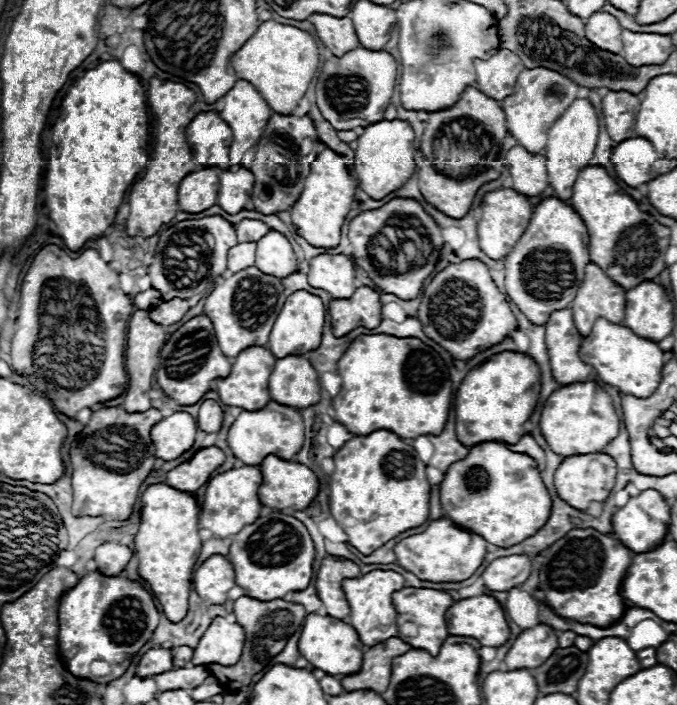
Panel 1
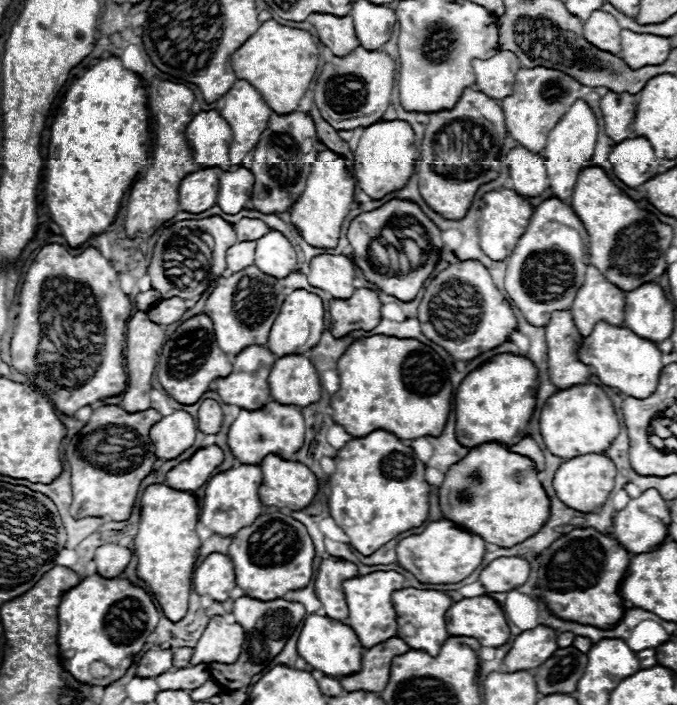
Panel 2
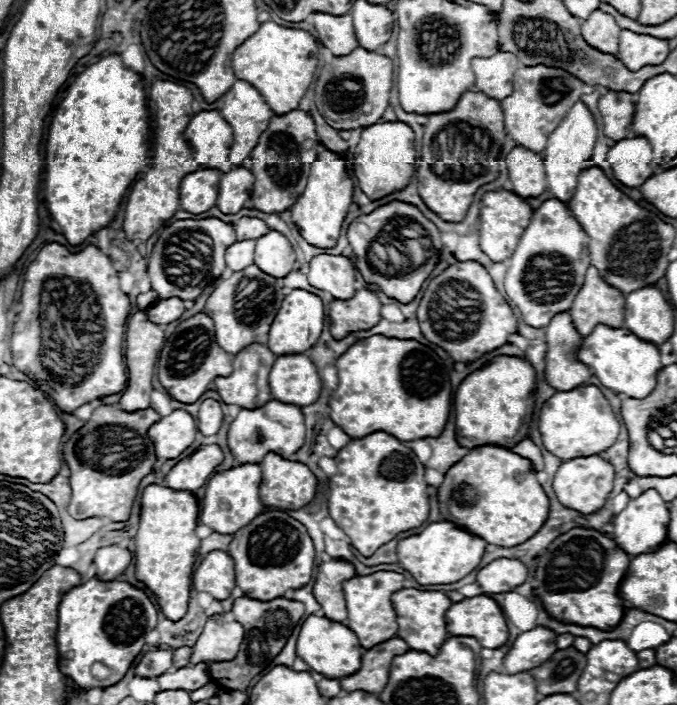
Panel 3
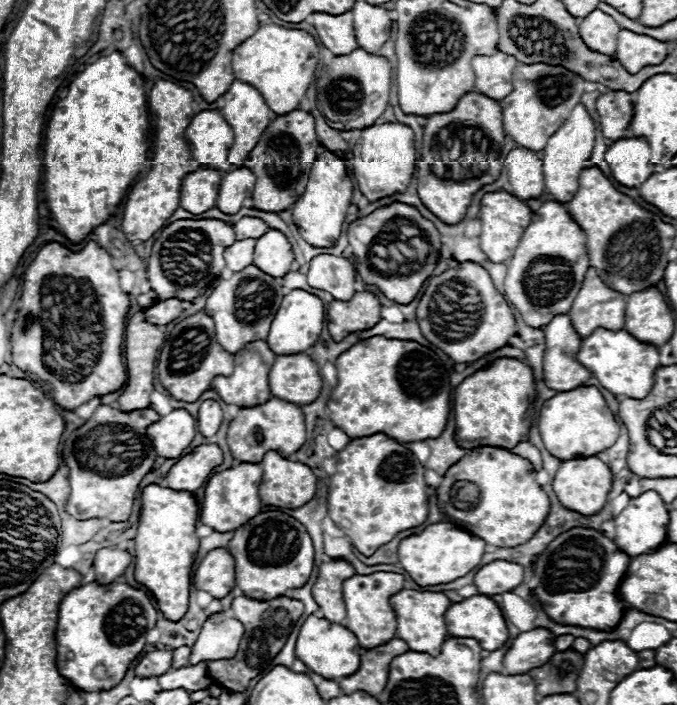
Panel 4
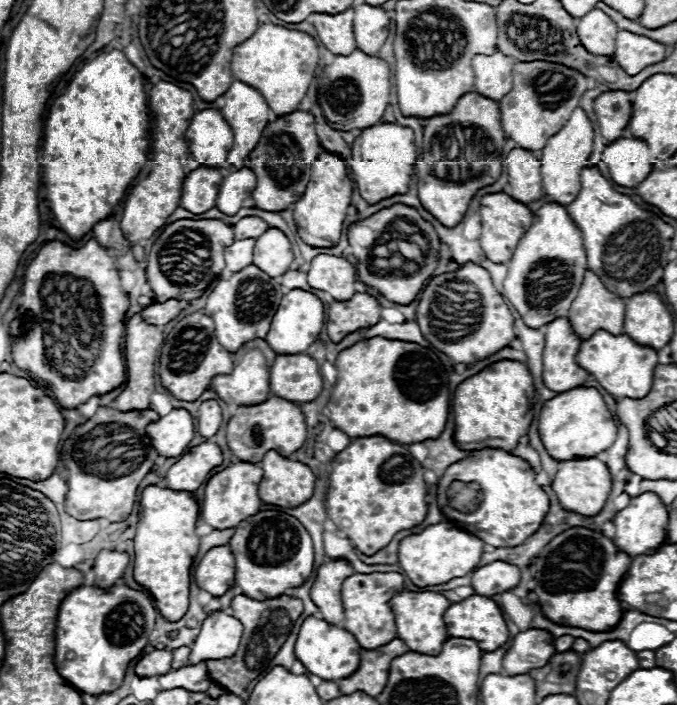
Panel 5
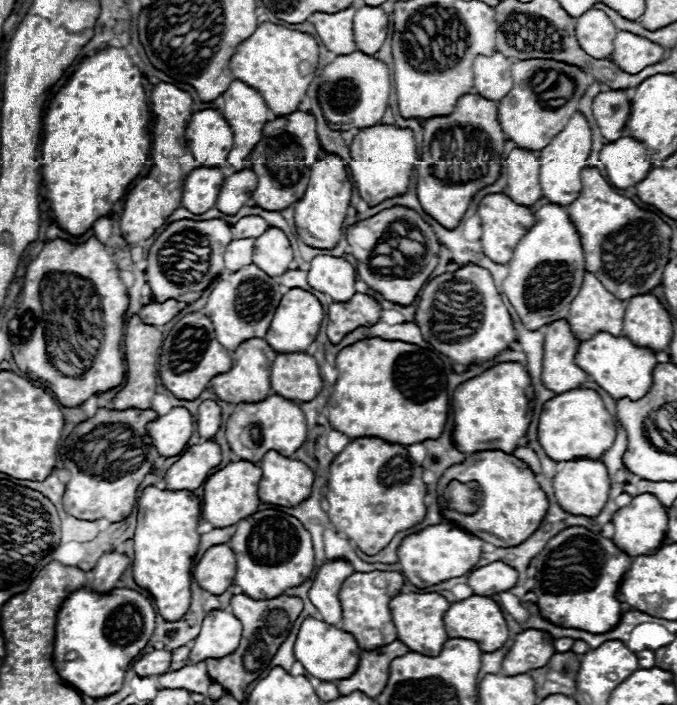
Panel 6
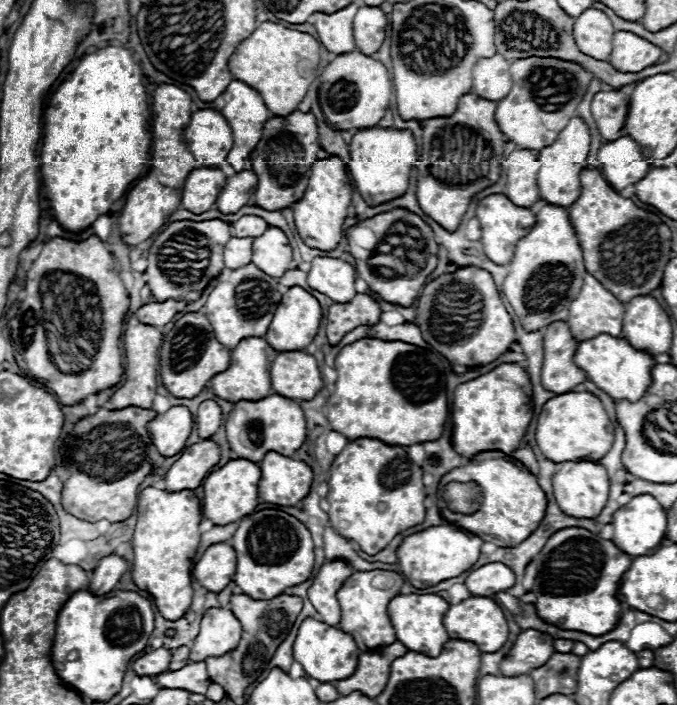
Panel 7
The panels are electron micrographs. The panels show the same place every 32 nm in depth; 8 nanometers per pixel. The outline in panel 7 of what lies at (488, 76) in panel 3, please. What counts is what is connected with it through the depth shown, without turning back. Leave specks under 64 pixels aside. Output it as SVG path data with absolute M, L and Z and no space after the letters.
M494 54L492 58L480 58L472 70L472 94L482 94L482 98L494 98L494 102L502 100L510 88L510 64L512 60L502 54Z

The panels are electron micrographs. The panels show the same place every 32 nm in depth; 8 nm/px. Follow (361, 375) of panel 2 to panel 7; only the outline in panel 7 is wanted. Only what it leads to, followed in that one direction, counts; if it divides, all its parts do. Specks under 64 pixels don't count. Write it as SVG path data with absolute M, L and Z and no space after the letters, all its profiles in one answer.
M362 338L336 356L338 380L326 402L330 428L354 438L382 438L390 446L412 446L442 436L448 418L446 374L440 358L414 344Z

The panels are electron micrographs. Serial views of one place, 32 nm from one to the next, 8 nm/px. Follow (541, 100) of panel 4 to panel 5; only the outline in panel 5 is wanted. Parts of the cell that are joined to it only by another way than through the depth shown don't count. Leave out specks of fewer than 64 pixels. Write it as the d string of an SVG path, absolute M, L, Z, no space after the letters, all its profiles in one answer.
M542 60L516 62L512 76L514 76L512 92L498 102L498 106L502 106L502 130L506 130L506 136L512 138L518 144L518 148L530 152L542 150L548 138L554 136L566 124L566 118L570 118L582 94L596 86L594 80L578 74L576 70Z

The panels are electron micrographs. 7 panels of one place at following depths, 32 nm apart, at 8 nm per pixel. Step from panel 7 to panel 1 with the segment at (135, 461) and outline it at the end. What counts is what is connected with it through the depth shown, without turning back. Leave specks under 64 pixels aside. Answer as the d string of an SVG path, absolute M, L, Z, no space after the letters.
M102 408L92 414L86 428L70 444L74 516L104 516L110 520L130 518L138 488L156 462L150 430L160 420L162 414L156 408L134 414L122 408Z

